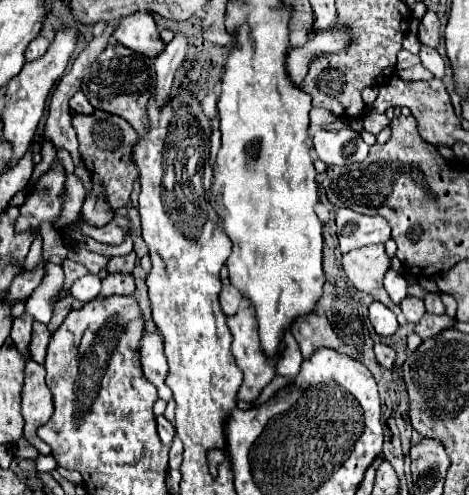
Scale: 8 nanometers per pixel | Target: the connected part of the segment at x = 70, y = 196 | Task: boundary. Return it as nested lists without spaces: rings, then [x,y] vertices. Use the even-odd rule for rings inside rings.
[[[67,175],[65,181],[65,199],[63,199],[63,215],[59,219],[59,223],[55,223],[55,229],[59,229],[59,225],[67,225],[71,221],[77,219],[81,205],[85,199],[85,189],[81,185],[81,181],[75,175]]]

